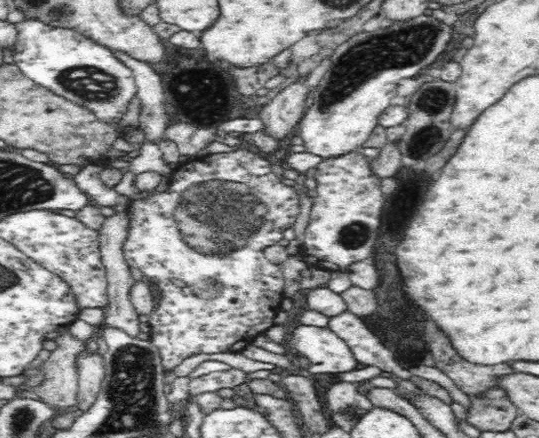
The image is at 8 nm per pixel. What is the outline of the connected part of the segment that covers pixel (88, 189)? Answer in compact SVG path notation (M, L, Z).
M102 164L88 165L72 178L88 200L92 200L98 206L114 206L116 212L121 211L127 203L127 198L120 197L101 180L103 167Z

